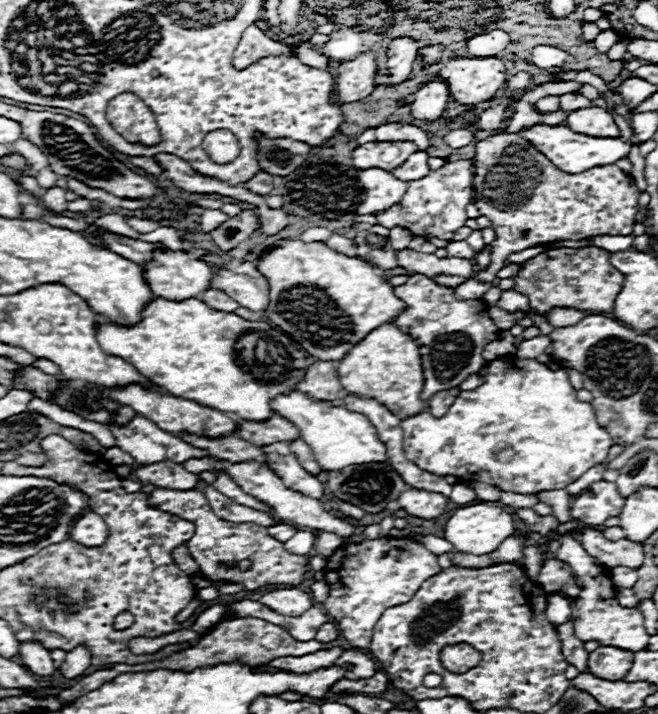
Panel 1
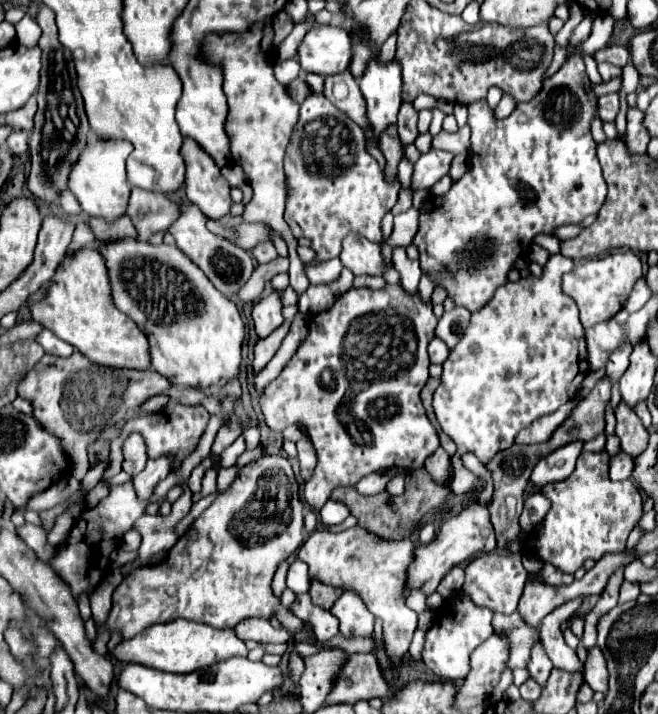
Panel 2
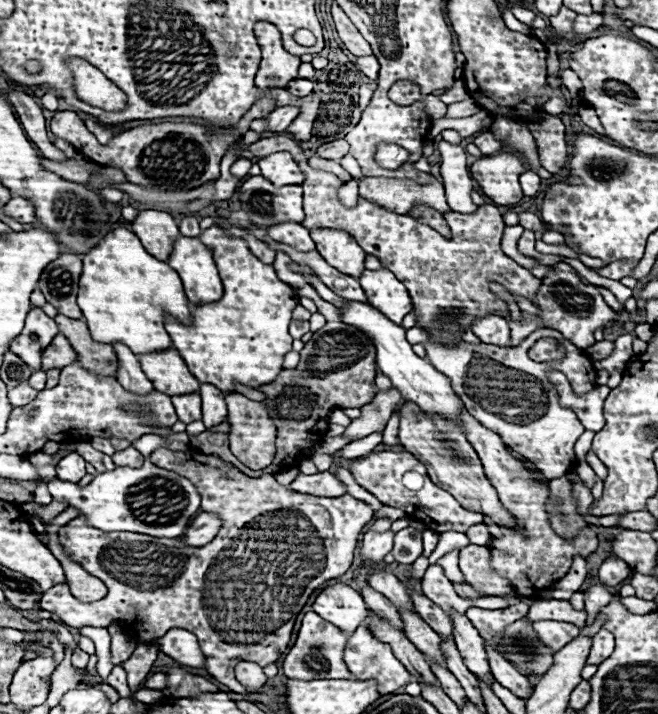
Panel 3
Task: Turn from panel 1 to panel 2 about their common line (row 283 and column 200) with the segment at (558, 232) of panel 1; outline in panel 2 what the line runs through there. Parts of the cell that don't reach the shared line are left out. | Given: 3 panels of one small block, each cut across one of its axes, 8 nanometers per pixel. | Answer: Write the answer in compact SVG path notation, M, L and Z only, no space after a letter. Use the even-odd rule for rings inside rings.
M206 458L200 466L196 466L188 478L188 488L192 490L192 494L198 494L202 490L202 476L204 476L204 470L212 466L212 460Z

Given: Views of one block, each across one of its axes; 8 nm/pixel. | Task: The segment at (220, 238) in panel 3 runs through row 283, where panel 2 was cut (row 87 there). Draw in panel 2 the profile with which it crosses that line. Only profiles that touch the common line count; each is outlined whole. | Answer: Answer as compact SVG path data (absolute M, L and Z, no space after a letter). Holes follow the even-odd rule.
M266 18L262 24L254 24L248 32L244 34L224 34L224 36L216 36L210 34L204 38L204 48L202 54L210 64L222 64L223 68L223 91L228 98L228 118L226 118L226 130L228 130L228 138L232 138L230 142L230 152L232 152L232 160L236 164L242 166L248 184L254 190L254 196L250 200L250 204L244 208L244 222L268 222L268 226L272 226L272 230L276 230L286 246L288 246L288 254L290 254L290 286L296 290L296 294L302 294L310 282L308 276L304 272L302 260L296 254L296 238L292 236L292 232L288 230L288 224L284 222L282 214L284 214L284 206L286 206L286 192L284 192L284 168L282 168L282 160L284 160L284 152L292 134L292 128L298 120L298 104L288 98L284 86L274 78L272 74L272 60L270 60L270 52L272 52L272 20Z

